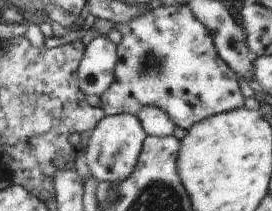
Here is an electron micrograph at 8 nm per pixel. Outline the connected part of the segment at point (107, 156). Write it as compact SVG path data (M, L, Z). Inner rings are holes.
M128 113L104 116L92 132L88 146L85 148L84 157L89 173L97 183L124 182L134 172L146 138L146 132L138 116Z

